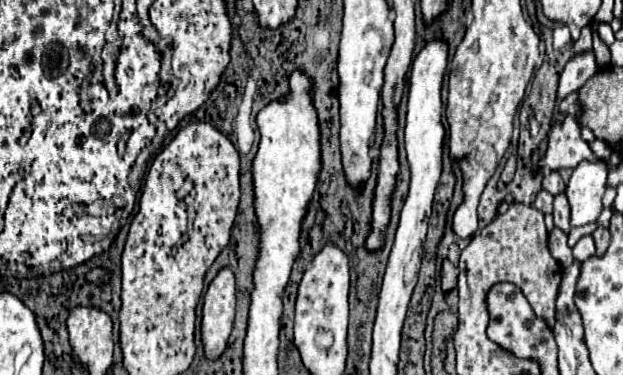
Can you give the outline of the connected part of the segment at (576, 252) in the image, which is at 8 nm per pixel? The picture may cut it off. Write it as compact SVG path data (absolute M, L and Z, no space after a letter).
M585 235L577 241L577 245L573 247L573 257L577 261L585 261L589 259L591 255L595 255L595 243L593 243L593 237L591 235Z

